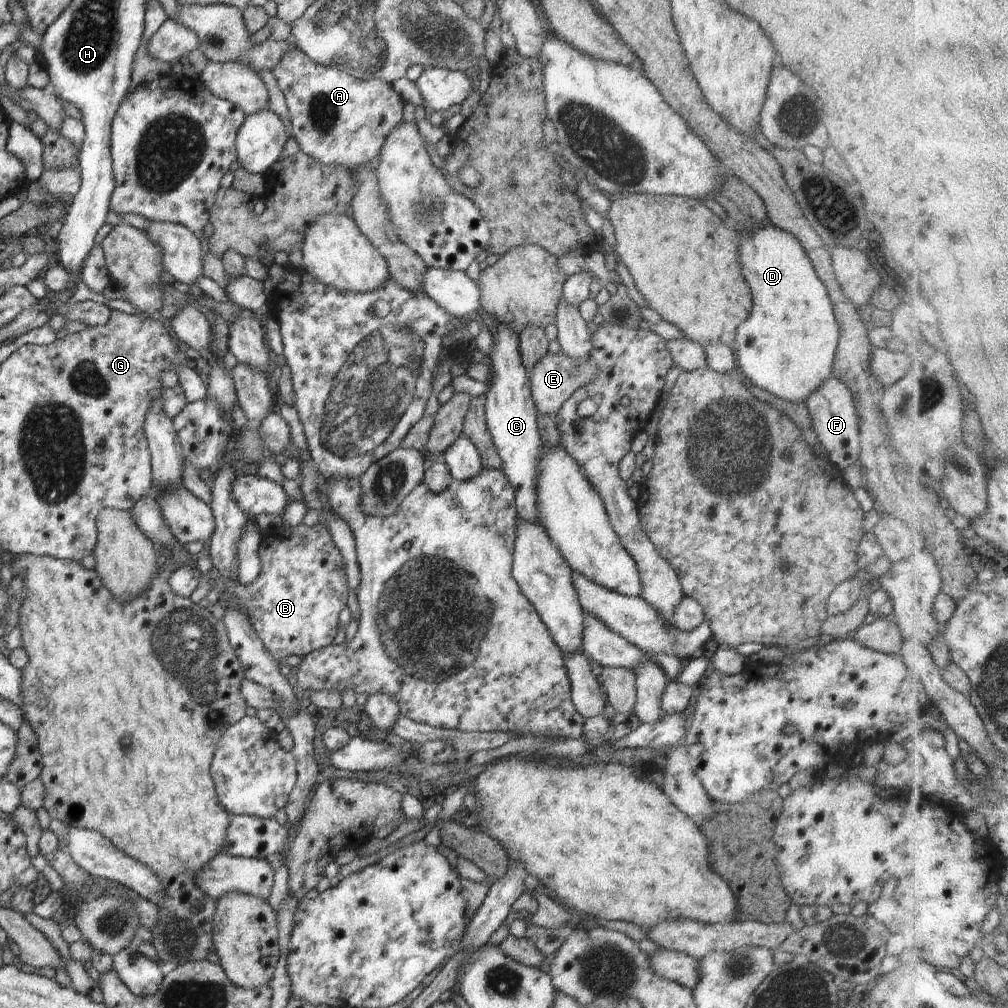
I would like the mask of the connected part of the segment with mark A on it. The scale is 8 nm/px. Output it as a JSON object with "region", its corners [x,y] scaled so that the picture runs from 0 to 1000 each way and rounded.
{"region":[[[296,47],[286,49],[270,70],[289,115],[290,137],[296,140],[306,155],[319,163],[335,164],[345,169],[363,162],[372,163],[383,135],[400,120],[399,109],[403,101],[388,83],[379,81],[378,78],[360,80],[335,68],[315,63]]]}

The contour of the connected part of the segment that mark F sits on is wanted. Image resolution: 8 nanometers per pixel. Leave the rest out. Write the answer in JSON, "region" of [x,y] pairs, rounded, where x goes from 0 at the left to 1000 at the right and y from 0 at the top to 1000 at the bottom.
{"region":[[[823,373],[809,388],[802,391],[797,399],[807,417],[807,428],[818,444],[821,454],[835,467],[851,458],[854,449],[853,414],[841,384],[829,374]]]}

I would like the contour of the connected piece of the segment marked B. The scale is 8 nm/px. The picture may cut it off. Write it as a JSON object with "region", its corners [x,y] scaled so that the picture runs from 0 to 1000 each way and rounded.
{"region":[[[298,519],[288,524],[288,534],[261,532],[255,546],[259,564],[257,572],[249,580],[224,577],[214,563],[206,565],[207,585],[216,585],[217,598],[223,605],[235,598],[235,603],[245,611],[246,617],[254,626],[254,631],[261,637],[263,644],[274,657],[281,657],[283,652],[294,649],[302,653],[313,645],[329,640],[335,627],[335,611],[344,601],[346,581],[342,558],[337,546],[328,535],[326,526],[319,519],[306,522]]]}

